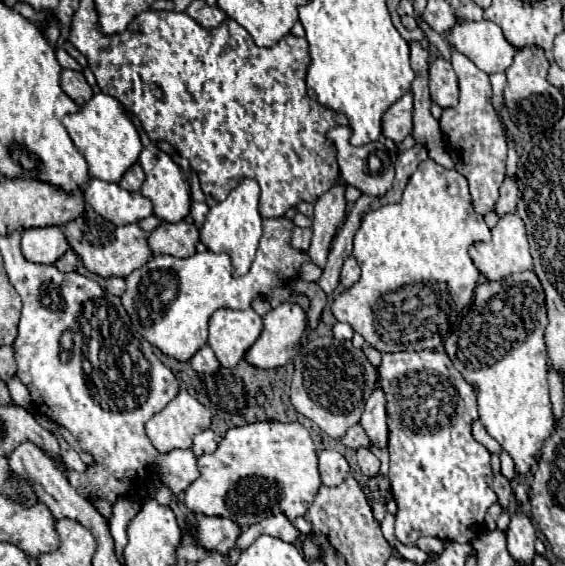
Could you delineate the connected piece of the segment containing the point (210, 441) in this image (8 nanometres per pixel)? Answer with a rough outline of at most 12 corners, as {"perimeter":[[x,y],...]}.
{"perimeter":[[203,430],[193,440],[193,454],[213,452],[219,436]]}

